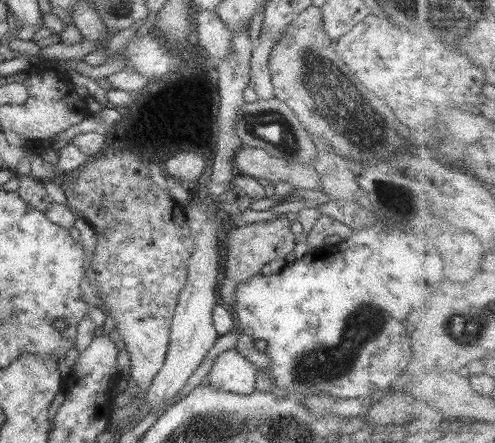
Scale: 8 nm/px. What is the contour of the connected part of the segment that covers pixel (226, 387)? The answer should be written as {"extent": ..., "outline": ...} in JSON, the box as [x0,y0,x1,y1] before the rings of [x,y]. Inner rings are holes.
{"extent":[207,349,256,395],"outline":[[[235,349],[220,353],[212,364],[207,374],[210,388],[238,395],[248,395],[255,391],[256,369]]]}

